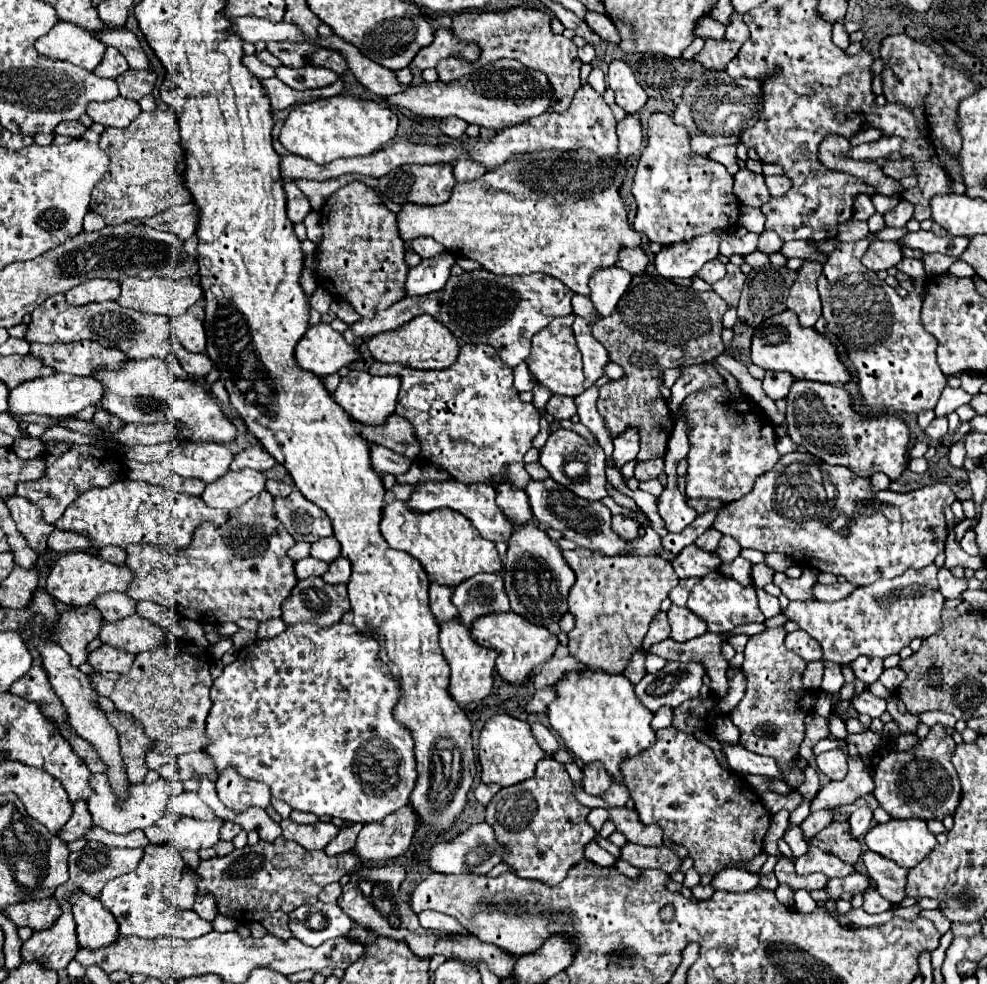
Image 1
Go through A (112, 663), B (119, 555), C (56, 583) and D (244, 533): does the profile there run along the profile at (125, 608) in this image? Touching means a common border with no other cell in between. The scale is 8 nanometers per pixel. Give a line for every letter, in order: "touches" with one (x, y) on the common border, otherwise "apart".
A: apart
B: apart
C: touches (106, 592)
D: touches (131, 597)

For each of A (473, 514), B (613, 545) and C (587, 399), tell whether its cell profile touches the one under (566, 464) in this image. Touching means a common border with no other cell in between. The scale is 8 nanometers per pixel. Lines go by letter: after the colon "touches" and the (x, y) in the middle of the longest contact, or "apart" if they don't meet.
A: apart
B: touches (572, 491)
C: touches (603, 450)

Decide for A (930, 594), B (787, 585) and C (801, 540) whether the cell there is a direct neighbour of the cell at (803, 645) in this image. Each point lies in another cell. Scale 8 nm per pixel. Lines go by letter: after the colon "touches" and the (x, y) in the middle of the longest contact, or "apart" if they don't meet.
A: touches (814, 639)
B: apart
C: apart

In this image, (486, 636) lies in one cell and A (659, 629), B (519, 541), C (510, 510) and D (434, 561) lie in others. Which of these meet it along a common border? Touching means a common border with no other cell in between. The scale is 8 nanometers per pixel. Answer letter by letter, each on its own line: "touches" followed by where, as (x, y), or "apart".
A: apart
B: touches (532, 622)
C: apart
D: apart

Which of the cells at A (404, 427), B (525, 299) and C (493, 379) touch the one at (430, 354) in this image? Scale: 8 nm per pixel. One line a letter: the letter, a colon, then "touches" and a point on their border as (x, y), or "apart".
A: apart
B: touches (415, 317)
C: touches (421, 369)

